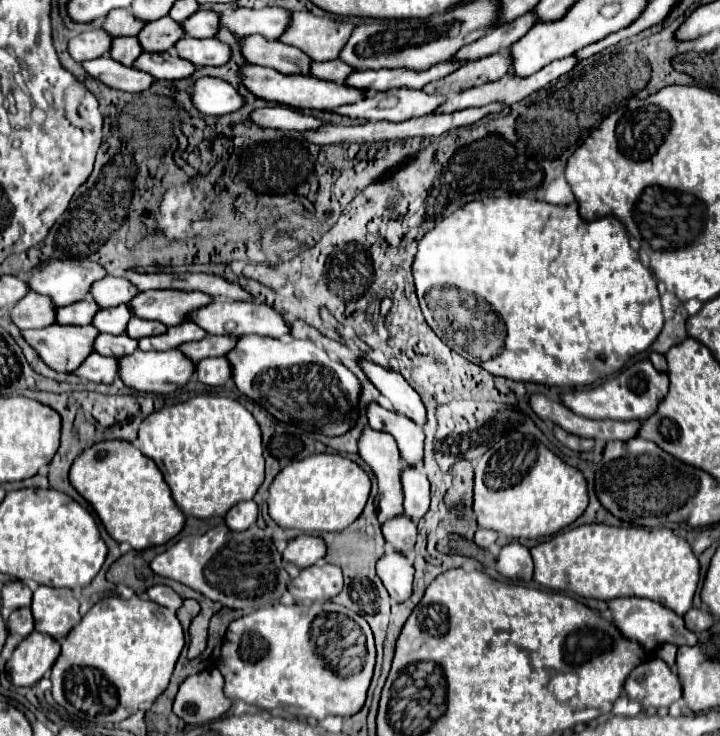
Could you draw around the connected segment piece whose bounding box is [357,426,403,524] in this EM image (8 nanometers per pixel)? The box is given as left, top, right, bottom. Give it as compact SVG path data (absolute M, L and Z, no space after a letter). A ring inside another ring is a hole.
M365 426L357 444L359 456L371 466L379 484L379 494L375 502L379 522L383 524L387 518L403 512L403 488L399 480L401 456L397 450L397 442L391 434Z

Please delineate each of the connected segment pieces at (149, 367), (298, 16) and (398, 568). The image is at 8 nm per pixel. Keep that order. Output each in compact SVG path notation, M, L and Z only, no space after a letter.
M135 350L133 354L127 354L125 358L117 358L117 376L123 380L125 386L135 388L139 392L168 395L181 388L183 384L187 384L193 372L195 372L195 364L187 360L179 350L165 350L165 352Z
M293 12L289 30L281 34L279 42L299 48L311 60L323 62L339 56L339 50L349 40L353 28L355 26L347 20L317 18L309 12Z
M389 548L377 562L377 576L385 584L393 602L405 602L411 596L413 564L409 556L397 554L397 550Z

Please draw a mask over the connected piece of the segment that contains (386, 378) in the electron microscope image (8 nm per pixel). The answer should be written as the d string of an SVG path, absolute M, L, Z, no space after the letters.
M365 358L359 360L359 366L365 372L365 376L373 382L373 386L387 400L391 400L393 408L399 414L405 414L419 426L425 422L425 406L423 406L419 394L407 384L407 380L399 372L395 372L393 368L385 368L377 362L369 362Z

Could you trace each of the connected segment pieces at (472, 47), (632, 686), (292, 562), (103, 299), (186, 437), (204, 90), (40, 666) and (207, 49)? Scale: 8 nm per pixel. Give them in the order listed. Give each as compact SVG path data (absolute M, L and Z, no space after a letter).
M525 14L521 18L515 18L509 24L497 26L493 30L489 30L489 34L481 36L477 42L465 46L465 50L459 50L455 54L457 62L469 62L469 60L477 60L477 58L485 58L491 56L495 52L507 50L513 42L517 42L521 36L525 36L525 32L537 22L537 18L533 14Z
M651 658L639 664L625 680L623 690L643 708L669 708L681 698L679 678L661 658Z
M301 534L289 540L287 548L283 550L285 569L292 578L297 577L301 569L313 566L323 556L325 556L325 542L319 536L309 534Z
M105 276L91 286L89 294L99 304L99 308L111 308L127 304L137 294L137 288L121 276Z
M195 396L149 414L141 422L135 444L159 466L185 516L225 516L237 502L251 500L263 484L259 424L247 408L227 396Z
M199 78L189 92L193 108L205 116L225 116L245 104L237 90L219 78Z
M33 632L19 642L11 660L7 662L7 674L15 686L33 686L53 666L59 656L59 644L47 634Z
M181 38L177 40L177 46L173 46L173 50L189 60L191 64L199 64L199 66L221 66L229 60L229 46L219 42L217 38L211 40L197 40L197 38Z

